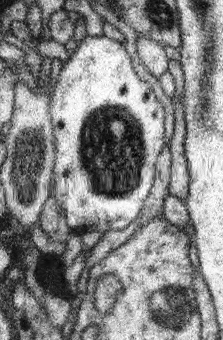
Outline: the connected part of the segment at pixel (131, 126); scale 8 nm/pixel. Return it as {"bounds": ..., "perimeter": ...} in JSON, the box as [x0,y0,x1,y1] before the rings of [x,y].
{"bounds":[49,35,164,231],"perimeter":[[[88,35],[73,51],[70,59],[63,63],[58,81],[49,93],[56,146],[52,175],[56,189],[51,192],[58,202],[62,202],[62,212],[73,231],[122,230],[140,214],[153,190],[154,164],[164,149],[164,108],[150,90],[150,84],[136,76],[130,56],[120,42],[105,35]]]}

